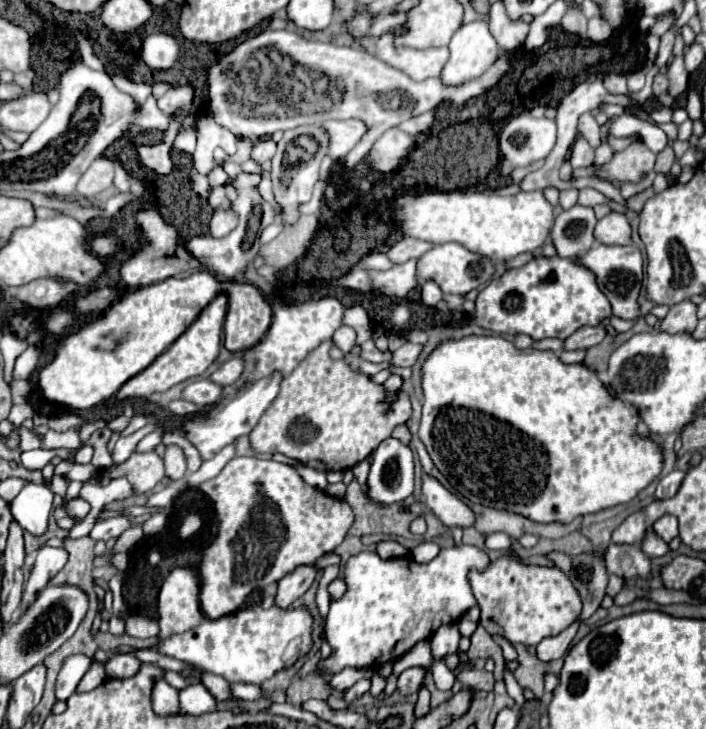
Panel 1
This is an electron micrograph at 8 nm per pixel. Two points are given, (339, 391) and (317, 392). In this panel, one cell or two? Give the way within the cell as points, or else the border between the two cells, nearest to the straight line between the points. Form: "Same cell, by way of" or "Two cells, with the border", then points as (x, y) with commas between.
Same cell, by way of (326, 388)

